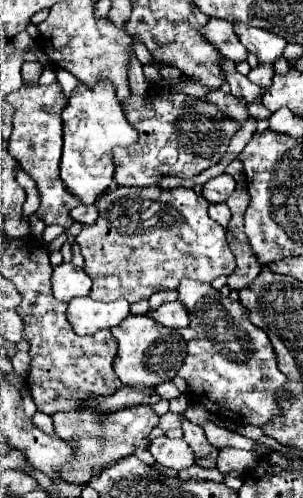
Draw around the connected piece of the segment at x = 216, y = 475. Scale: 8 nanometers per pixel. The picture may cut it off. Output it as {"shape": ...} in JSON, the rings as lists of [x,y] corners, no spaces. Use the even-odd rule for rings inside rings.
{"shape":[[[190,466],[186,470],[182,470],[178,474],[178,478],[182,480],[190,480],[190,478],[196,478],[196,480],[214,480],[214,482],[222,482],[222,474],[220,470],[206,470],[206,468],[200,468],[200,466]]]}

